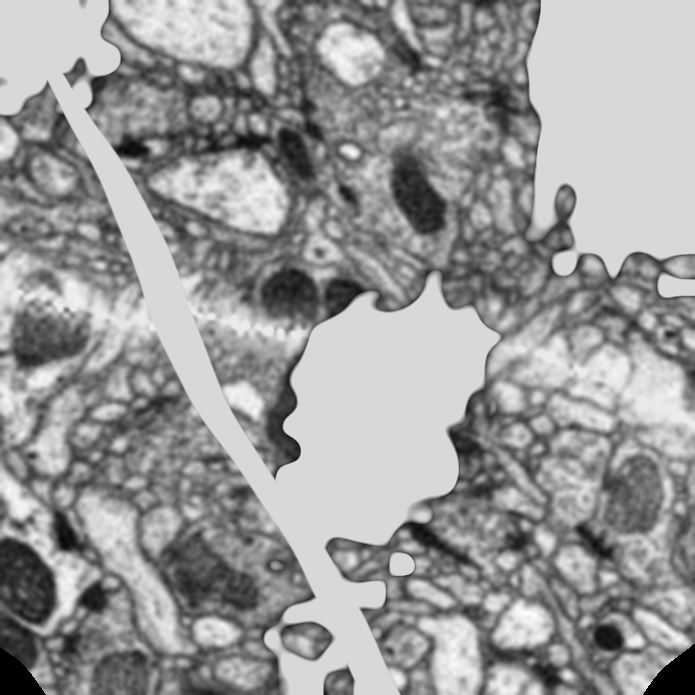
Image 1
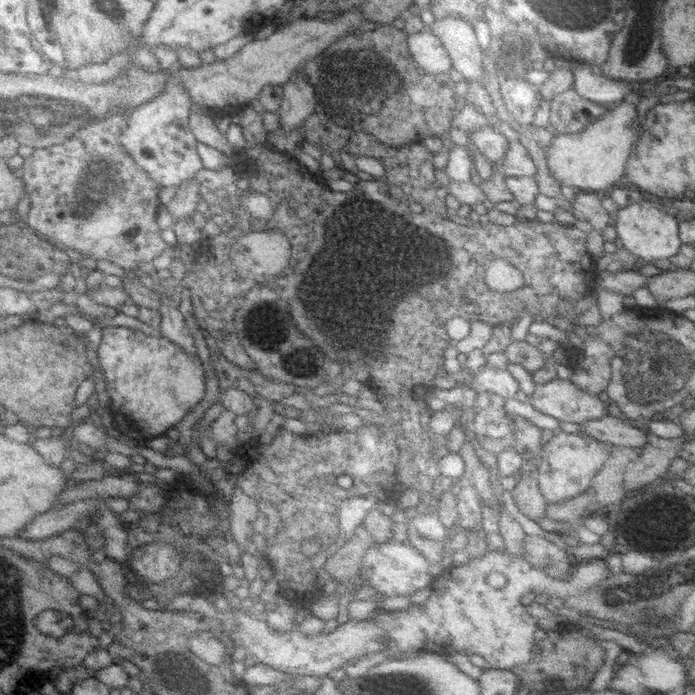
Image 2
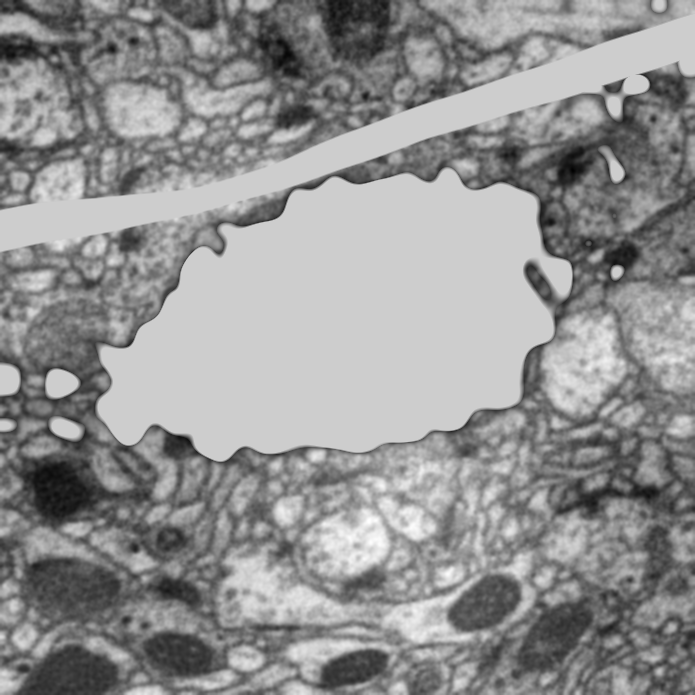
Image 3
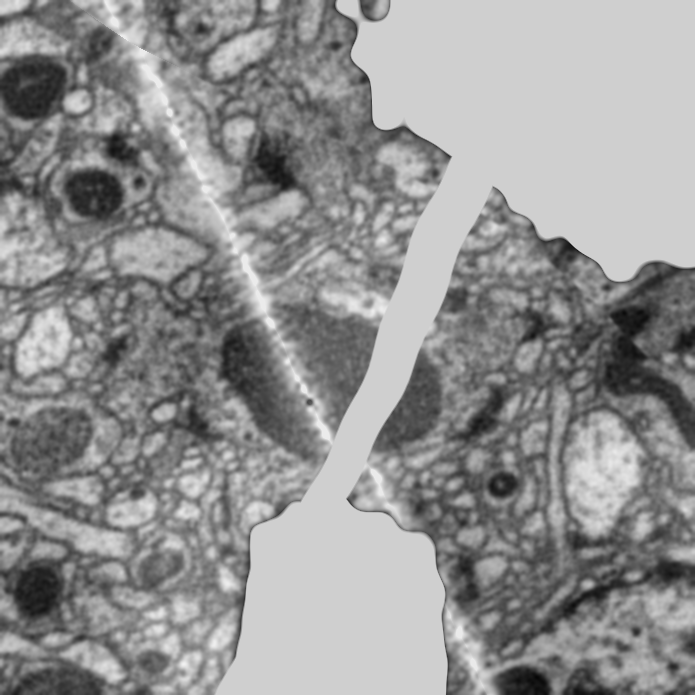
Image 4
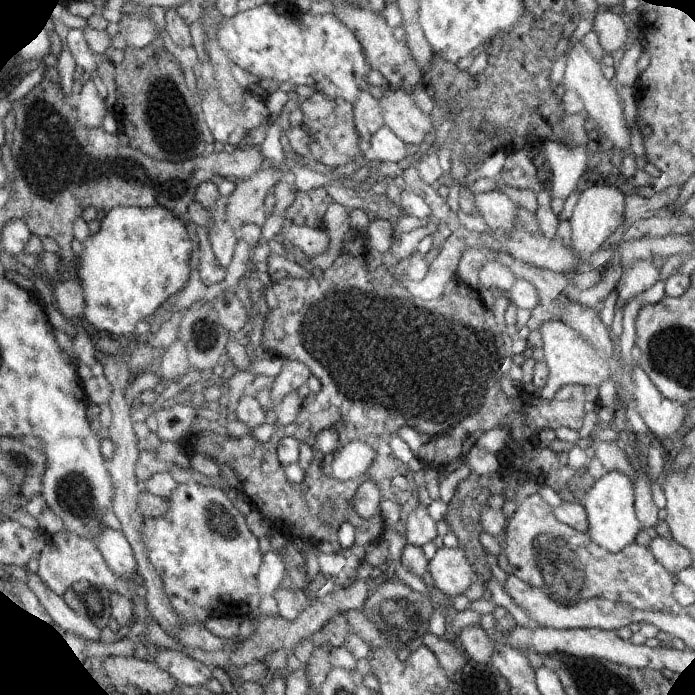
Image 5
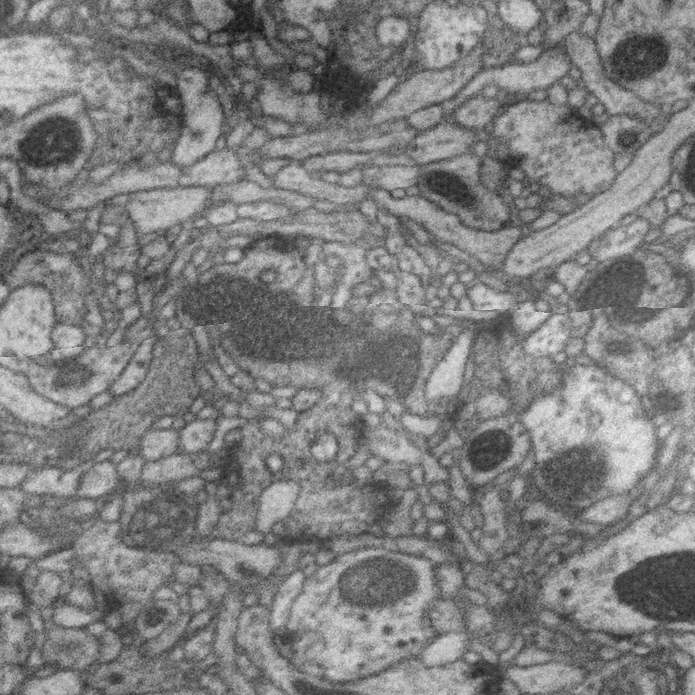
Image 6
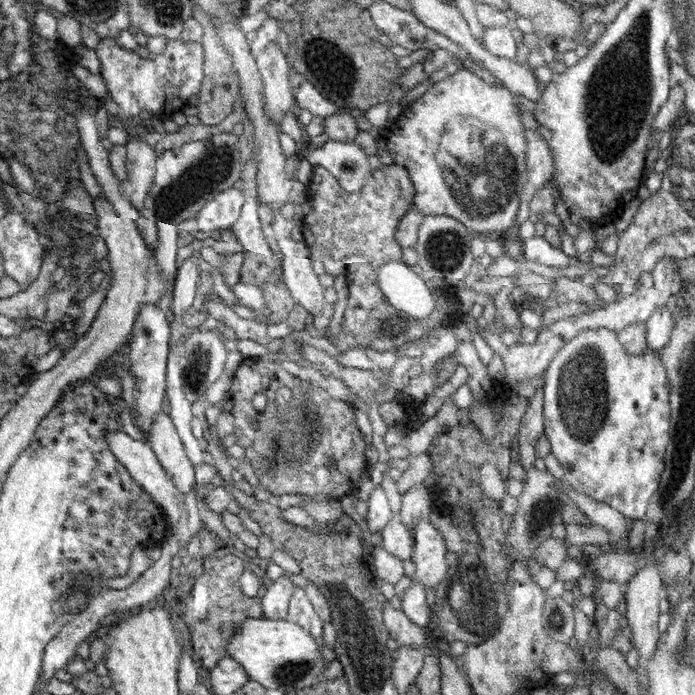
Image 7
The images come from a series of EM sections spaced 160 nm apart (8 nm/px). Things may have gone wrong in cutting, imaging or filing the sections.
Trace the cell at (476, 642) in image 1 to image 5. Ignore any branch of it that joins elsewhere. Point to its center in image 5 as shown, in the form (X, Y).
(570, 358)

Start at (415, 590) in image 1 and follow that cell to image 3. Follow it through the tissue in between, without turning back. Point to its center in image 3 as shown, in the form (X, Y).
(203, 100)

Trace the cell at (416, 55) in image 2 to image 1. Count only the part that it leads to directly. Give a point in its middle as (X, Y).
(212, 631)

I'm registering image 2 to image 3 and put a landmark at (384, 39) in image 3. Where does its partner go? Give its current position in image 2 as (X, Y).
(320, 105)

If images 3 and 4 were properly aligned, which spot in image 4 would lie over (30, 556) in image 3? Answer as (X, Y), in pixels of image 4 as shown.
(14, 671)

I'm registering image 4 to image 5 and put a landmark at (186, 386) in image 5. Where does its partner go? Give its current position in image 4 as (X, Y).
(493, 544)

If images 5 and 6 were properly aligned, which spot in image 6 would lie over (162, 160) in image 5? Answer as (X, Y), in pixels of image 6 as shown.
(626, 323)

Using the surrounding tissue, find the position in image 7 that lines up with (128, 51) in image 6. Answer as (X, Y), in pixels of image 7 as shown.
(8, 480)

